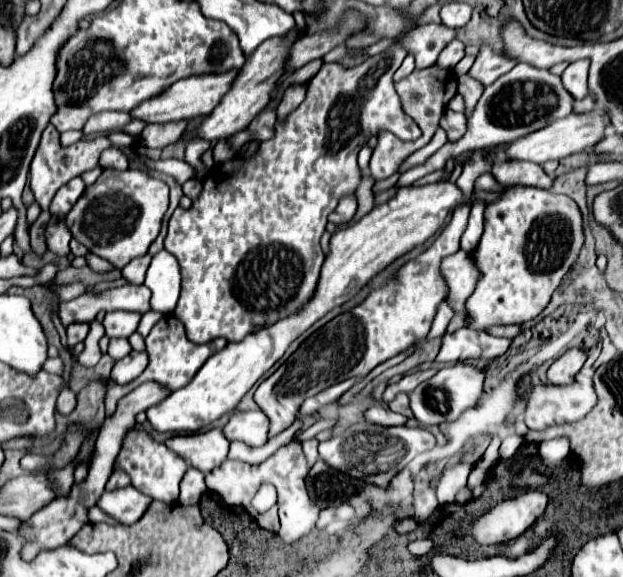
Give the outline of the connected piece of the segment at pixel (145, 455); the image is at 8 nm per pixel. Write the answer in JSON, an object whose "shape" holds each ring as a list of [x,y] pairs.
{"shape":[[[131,427],[125,433],[121,451],[113,463],[113,471],[123,469],[131,477],[131,485],[135,489],[139,489],[143,495],[147,495],[155,501],[163,501],[163,503],[175,503],[177,501],[179,483],[181,483],[187,467],[189,465],[177,453],[171,453],[163,443],[153,441],[149,433],[137,429],[137,427]]]}

